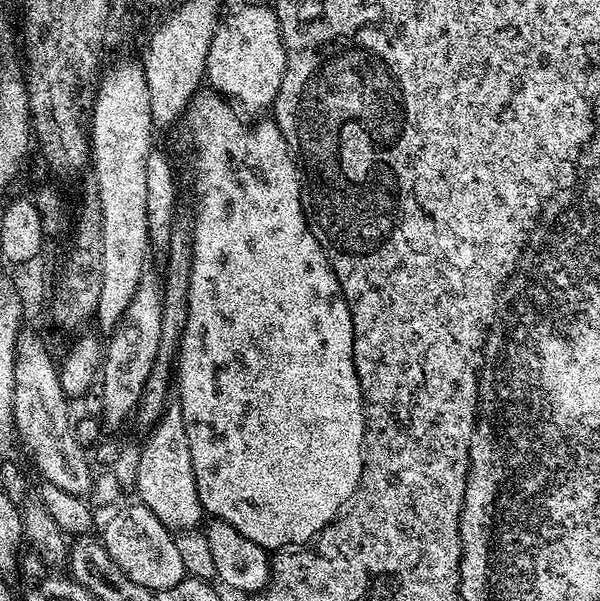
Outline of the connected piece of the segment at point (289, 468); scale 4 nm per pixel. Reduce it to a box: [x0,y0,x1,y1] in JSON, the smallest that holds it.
[174,90,364,550]

